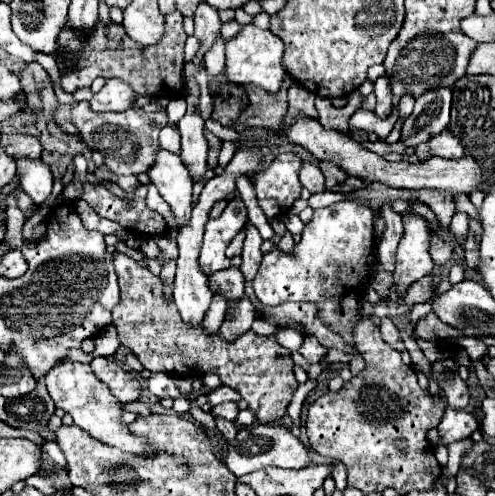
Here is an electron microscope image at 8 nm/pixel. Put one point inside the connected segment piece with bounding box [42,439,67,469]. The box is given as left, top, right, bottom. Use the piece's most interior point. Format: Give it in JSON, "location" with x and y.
{"location":[52,449]}

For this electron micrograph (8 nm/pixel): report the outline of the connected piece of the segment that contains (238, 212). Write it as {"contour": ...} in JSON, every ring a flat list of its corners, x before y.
{"contour":[[232,198,224,212,218,218,210,218,204,228,204,240,202,240,202,250,198,264,206,276,224,270,224,268,238,268,240,258,228,260,224,256,228,244,232,238,242,230,244,222,248,220,246,216,246,204,240,198]]}

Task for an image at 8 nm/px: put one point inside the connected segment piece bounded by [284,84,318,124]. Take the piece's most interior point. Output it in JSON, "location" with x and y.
{"location":[301,102]}

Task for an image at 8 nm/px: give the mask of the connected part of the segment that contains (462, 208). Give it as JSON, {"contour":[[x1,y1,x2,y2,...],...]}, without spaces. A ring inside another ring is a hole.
{"contour":[[458,194,456,198,456,206,458,206,458,212,466,212,470,218,478,220,478,208,470,202,470,198,466,194]]}

